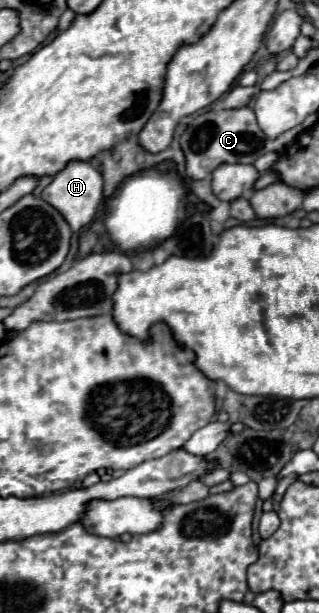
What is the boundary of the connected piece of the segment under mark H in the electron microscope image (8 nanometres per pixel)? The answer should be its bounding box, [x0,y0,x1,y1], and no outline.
[42,162,104,232]

